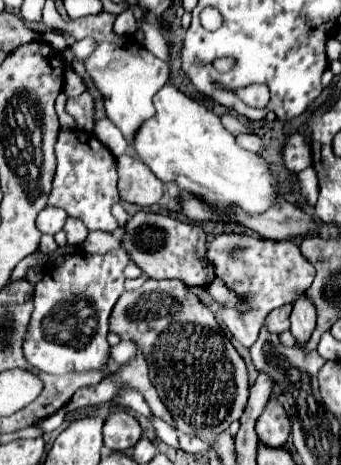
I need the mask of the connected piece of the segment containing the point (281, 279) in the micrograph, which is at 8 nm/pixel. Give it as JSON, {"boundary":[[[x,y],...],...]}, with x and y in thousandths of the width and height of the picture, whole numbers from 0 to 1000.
{"boundary":[[[642,501],[607,523],[607,561],[625,570],[630,591],[660,609],[660,617],[730,656],[724,669],[648,677],[654,695],[713,746],[736,746],[754,733],[771,686],[789,669],[853,652],[859,639],[900,626],[924,600],[924,574],[912,574],[912,566],[889,557],[877,531],[842,514],[795,518],[724,501]]]}

